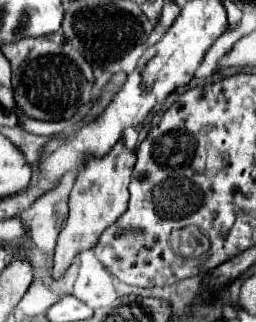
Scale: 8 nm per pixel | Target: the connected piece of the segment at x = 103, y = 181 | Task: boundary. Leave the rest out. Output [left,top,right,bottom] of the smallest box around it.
[53,142,135,278]

